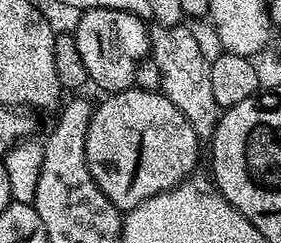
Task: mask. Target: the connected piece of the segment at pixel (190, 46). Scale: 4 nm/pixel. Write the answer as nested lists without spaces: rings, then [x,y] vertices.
[[[178,24],[166,27],[152,39],[150,53],[153,62],[158,65],[160,76],[160,93],[171,100],[179,112],[187,117],[198,139],[207,140],[212,137],[216,123],[221,115],[221,108],[215,103],[212,95],[210,59],[195,36],[194,32]]]

